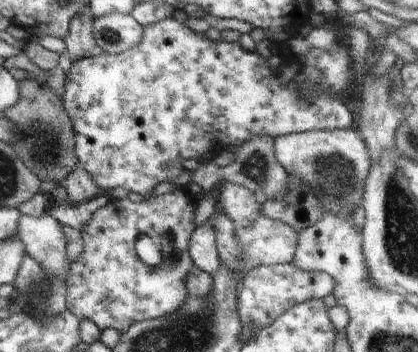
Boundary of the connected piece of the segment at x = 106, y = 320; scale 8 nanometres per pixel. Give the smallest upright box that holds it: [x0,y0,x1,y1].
[66,190,197,333]

